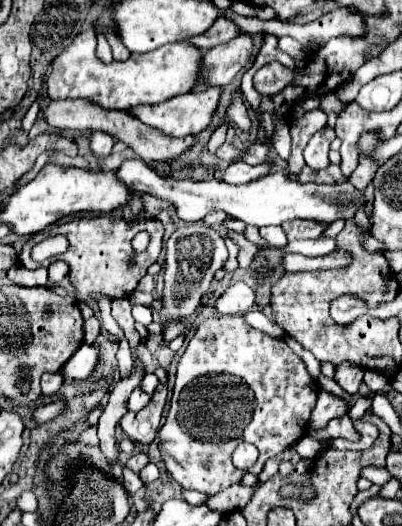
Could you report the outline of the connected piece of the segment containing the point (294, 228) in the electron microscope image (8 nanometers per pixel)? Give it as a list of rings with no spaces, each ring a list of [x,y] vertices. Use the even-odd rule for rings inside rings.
[[[294,220],[294,222],[284,222],[282,230],[286,232],[288,240],[298,240],[298,238],[314,238],[314,234],[322,234],[326,226],[310,220]]]

